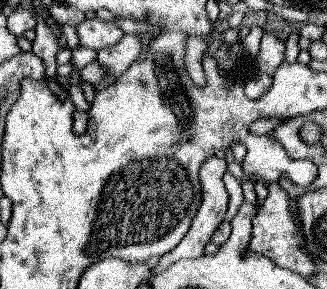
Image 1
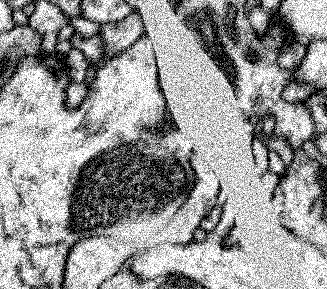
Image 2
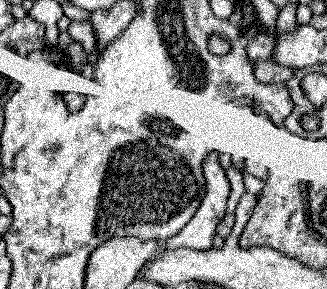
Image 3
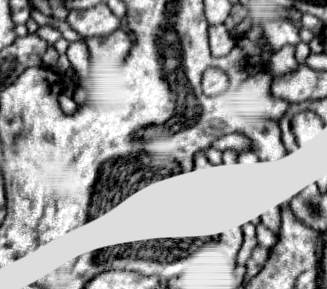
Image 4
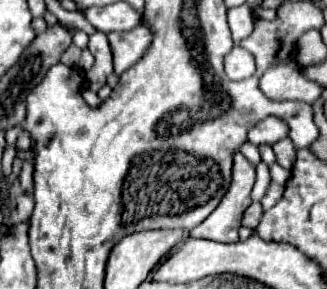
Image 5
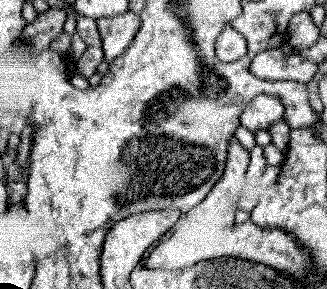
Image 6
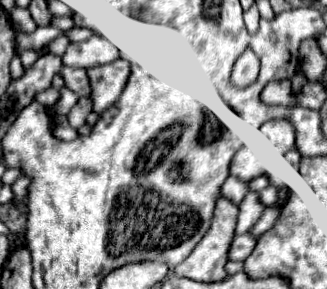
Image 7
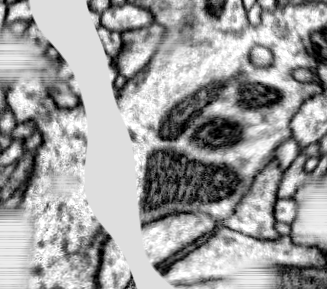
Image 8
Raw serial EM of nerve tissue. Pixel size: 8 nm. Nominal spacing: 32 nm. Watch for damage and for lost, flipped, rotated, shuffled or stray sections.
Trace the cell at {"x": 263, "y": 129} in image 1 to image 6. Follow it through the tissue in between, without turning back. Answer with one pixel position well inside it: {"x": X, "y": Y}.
{"x": 273, "y": 65}

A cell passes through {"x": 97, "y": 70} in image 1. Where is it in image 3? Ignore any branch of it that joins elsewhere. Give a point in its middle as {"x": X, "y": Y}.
{"x": 81, "y": 31}

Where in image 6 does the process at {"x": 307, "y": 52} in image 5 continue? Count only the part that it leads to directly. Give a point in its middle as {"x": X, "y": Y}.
{"x": 302, "y": 34}

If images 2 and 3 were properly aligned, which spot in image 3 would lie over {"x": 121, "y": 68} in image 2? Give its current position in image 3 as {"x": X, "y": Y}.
{"x": 118, "y": 55}

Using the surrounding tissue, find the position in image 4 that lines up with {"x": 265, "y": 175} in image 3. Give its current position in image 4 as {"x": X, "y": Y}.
{"x": 276, "y": 227}

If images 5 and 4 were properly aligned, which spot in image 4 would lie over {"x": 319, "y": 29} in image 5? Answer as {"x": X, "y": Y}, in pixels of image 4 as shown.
{"x": 295, "y": 47}

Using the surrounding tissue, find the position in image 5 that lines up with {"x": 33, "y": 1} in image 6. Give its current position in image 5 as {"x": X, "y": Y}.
{"x": 43, "y": 14}

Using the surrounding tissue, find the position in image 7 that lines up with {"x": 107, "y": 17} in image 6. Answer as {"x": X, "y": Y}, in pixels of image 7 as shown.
{"x": 98, "y": 65}

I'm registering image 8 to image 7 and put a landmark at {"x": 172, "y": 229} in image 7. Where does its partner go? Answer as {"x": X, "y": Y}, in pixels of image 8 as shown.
{"x": 205, "y": 187}

